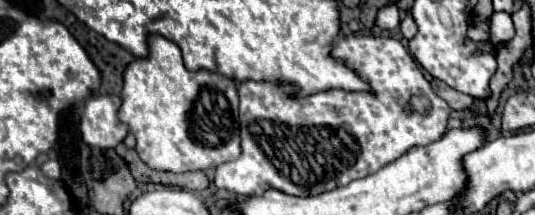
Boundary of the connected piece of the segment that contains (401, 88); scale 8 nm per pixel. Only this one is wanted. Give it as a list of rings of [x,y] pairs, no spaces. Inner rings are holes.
[[[345,35],[333,43],[331,55],[345,61],[345,65],[359,75],[371,91],[343,91],[329,89],[313,95],[295,97],[299,87],[293,83],[271,83],[271,81],[241,81],[239,87],[239,117],[241,117],[241,157],[223,163],[215,171],[215,187],[225,189],[233,195],[259,195],[269,187],[275,187],[289,195],[319,195],[335,187],[347,185],[353,179],[367,177],[369,173],[379,171],[381,167],[399,159],[405,151],[415,145],[429,145],[437,141],[449,121],[451,107],[439,95],[433,93],[429,81],[423,77],[413,55],[401,45],[401,41],[391,37],[373,37],[373,35]],[[413,95],[423,95],[431,101],[427,113],[409,109]]]

